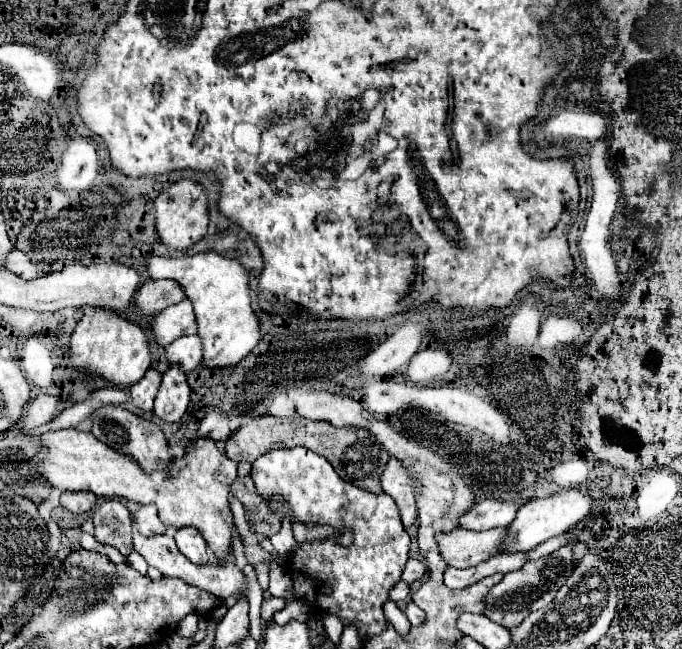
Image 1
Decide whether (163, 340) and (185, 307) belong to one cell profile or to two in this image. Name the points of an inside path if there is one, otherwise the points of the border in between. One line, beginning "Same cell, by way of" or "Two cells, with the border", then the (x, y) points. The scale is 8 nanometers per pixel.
Same cell, by way of (167, 325)

